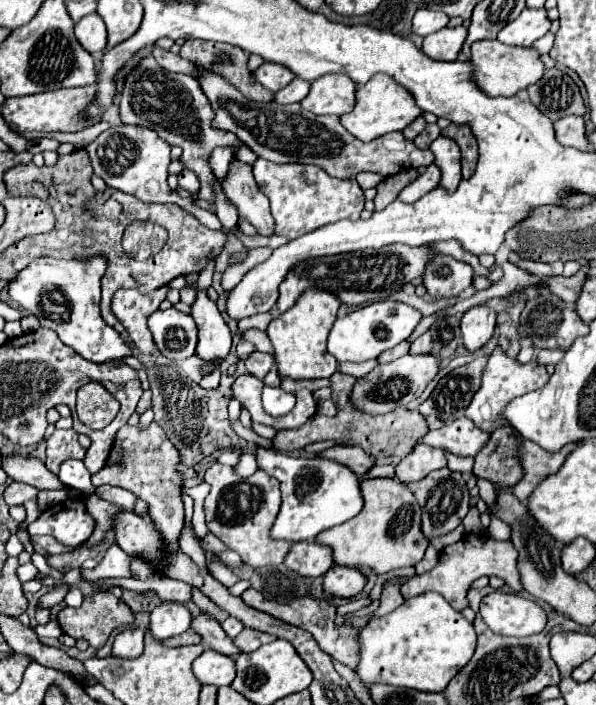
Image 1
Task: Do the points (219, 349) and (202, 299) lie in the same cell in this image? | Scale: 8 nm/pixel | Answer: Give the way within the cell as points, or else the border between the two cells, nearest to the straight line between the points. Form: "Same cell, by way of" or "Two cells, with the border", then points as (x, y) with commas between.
Same cell, by way of (218, 324)

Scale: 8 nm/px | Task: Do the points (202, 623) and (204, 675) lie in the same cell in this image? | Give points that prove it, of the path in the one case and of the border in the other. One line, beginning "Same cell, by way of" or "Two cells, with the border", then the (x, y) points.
Two cells, with the border (205, 648), (213, 649), (214, 651), (218, 651), (218, 653), (223, 653), (224, 655), (229, 655), (233, 657)

